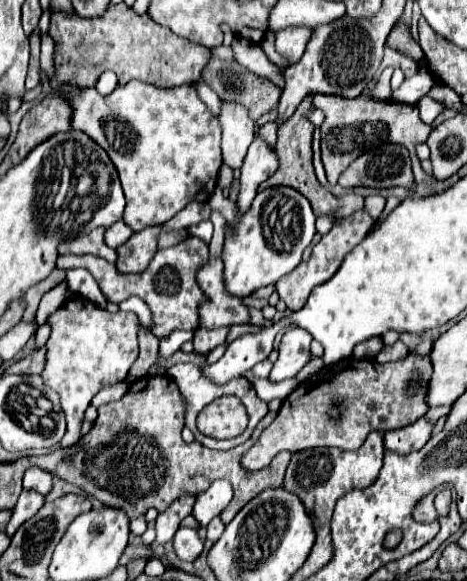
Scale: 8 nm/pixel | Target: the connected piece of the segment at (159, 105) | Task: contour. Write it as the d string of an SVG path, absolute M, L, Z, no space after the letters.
M132 80L124 86L116 86L116 90L108 96L102 96L96 88L78 88L70 84L62 84L56 92L66 96L72 108L72 128L86 132L110 154L126 194L124 222L134 232L170 220L192 200L204 202L210 198L218 168L222 164L220 124L216 116L206 108L206 104L194 94L192 86L184 84L176 88L156 88Z

